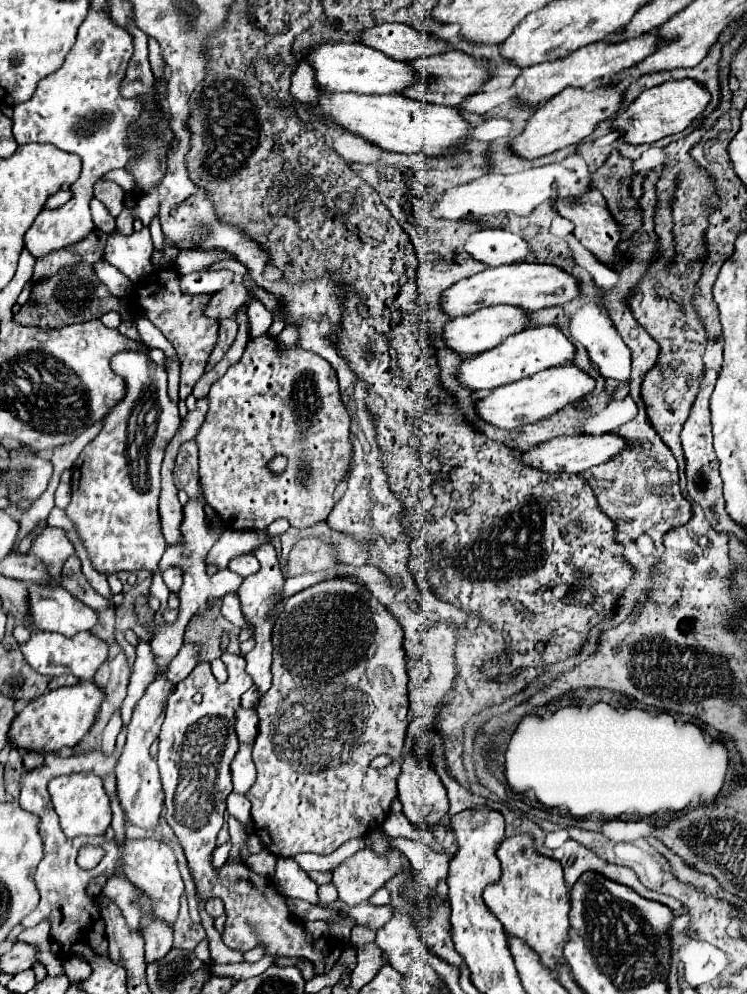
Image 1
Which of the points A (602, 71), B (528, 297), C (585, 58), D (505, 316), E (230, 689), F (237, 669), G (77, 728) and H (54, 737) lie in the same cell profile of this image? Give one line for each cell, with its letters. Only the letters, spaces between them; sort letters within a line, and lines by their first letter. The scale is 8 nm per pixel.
A C
B
D
E F
G H

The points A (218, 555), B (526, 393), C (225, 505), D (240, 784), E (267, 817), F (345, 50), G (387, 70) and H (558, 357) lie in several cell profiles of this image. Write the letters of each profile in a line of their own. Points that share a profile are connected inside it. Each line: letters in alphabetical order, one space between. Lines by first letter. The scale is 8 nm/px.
A
B
C
D
E
F G
H

